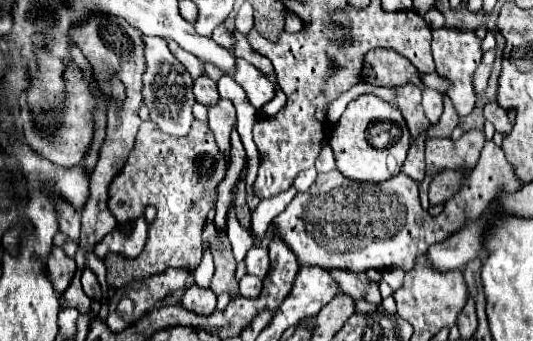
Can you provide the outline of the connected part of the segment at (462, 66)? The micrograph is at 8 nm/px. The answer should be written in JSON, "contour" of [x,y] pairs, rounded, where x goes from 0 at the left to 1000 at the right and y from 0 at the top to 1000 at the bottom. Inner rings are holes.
{"contour":[[[833,73],[814,91],[811,161],[818,179],[818,214],[826,226],[841,232],[841,243],[844,243],[837,279],[848,290],[859,343],[874,343],[889,320],[889,302],[893,302],[893,279],[889,279],[889,255],[886,255],[886,214],[893,208],[893,196],[901,191],[901,173],[904,173],[901,114],[889,103],[889,91],[874,91],[863,73]]]}

